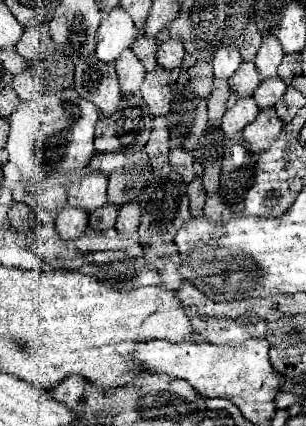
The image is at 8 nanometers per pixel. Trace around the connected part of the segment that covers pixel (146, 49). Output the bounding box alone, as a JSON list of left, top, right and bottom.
[133,30,169,72]

